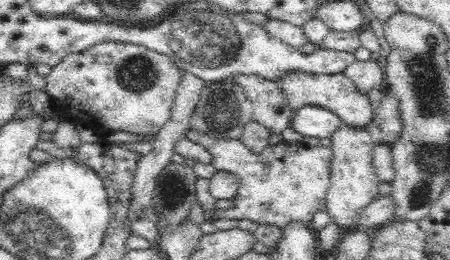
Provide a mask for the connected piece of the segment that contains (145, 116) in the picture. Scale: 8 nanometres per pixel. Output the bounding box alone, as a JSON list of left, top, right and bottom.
[44,41,182,136]

